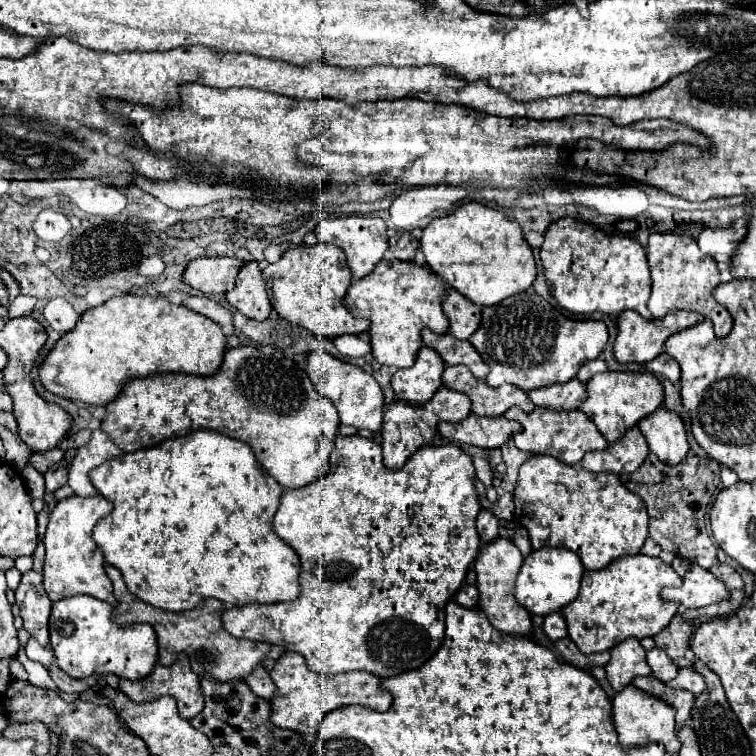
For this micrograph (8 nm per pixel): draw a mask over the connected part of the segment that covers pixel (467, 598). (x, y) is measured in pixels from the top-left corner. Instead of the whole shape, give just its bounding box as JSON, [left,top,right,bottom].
[456,585,478,609]

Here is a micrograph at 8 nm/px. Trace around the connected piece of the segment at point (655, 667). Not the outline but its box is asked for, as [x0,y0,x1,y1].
[646,647,678,683]

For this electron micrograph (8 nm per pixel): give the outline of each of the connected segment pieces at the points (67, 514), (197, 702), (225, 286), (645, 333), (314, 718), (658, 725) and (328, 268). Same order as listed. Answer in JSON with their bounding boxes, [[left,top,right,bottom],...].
[[44,495,116,607],[120,655,204,719],[184,257,242,295],[614,311,700,363],[270,651,392,735],[612,687,680,753],[262,243,370,339]]

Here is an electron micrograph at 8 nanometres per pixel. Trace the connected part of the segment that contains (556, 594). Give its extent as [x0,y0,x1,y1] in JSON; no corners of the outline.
[516,547,584,615]

